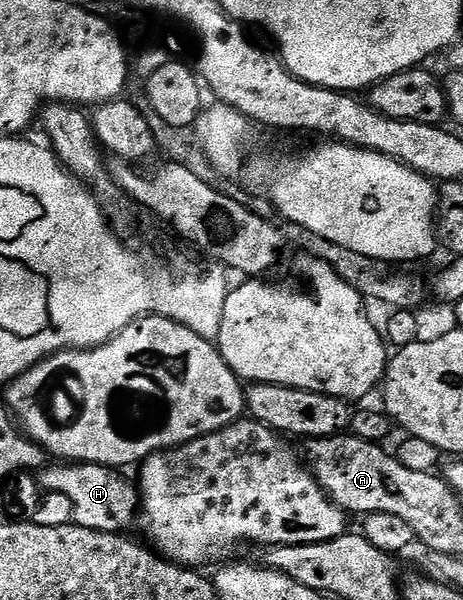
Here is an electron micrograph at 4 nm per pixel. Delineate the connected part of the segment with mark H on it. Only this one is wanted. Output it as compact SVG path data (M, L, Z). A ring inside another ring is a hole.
M54 462L41 469L37 473L36 479L38 487L43 492L55 492L64 494L72 501L72 514L74 523L88 530L97 532L113 532L115 534L129 533L129 528L136 524L136 517L140 512L140 488L137 483L125 480L121 471L105 468L99 464L79 464L77 462Z

